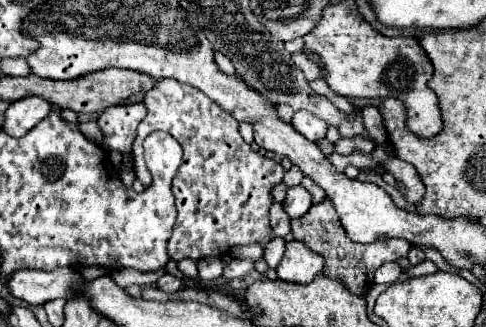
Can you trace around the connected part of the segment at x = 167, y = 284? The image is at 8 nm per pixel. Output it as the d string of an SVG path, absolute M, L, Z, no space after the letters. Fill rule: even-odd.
M166 272L166 274L164 274L164 276L162 276L162 278L160 278L156 284L158 284L158 288L162 288L164 292L176 292L176 290L180 290L182 280Z

